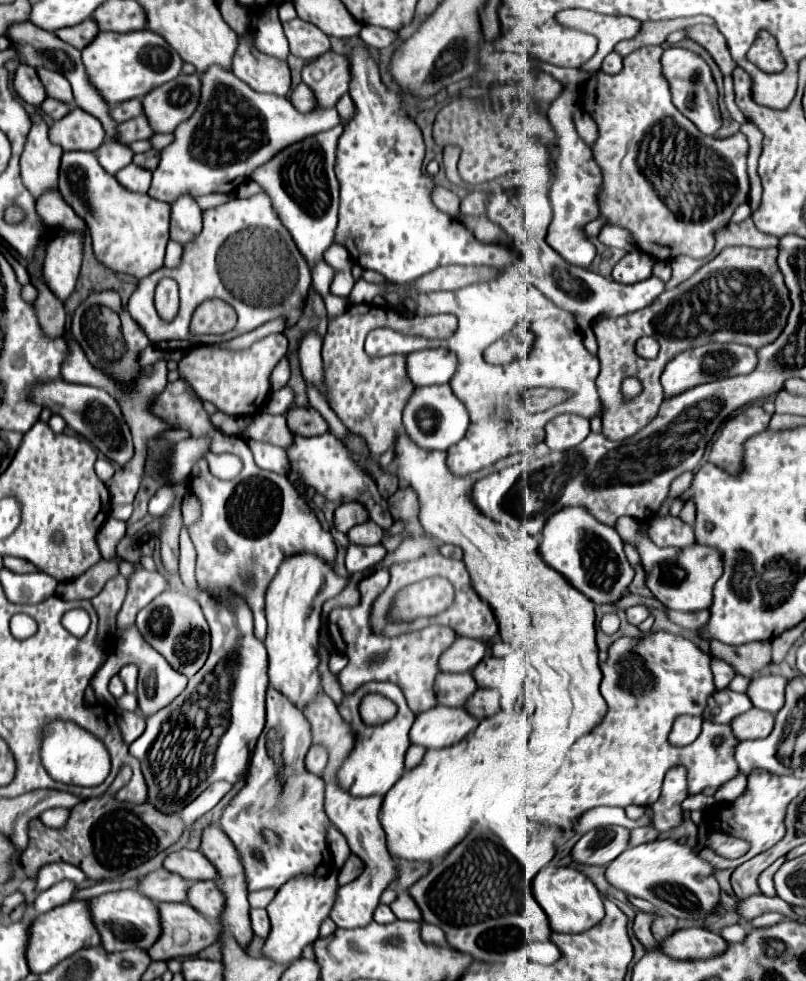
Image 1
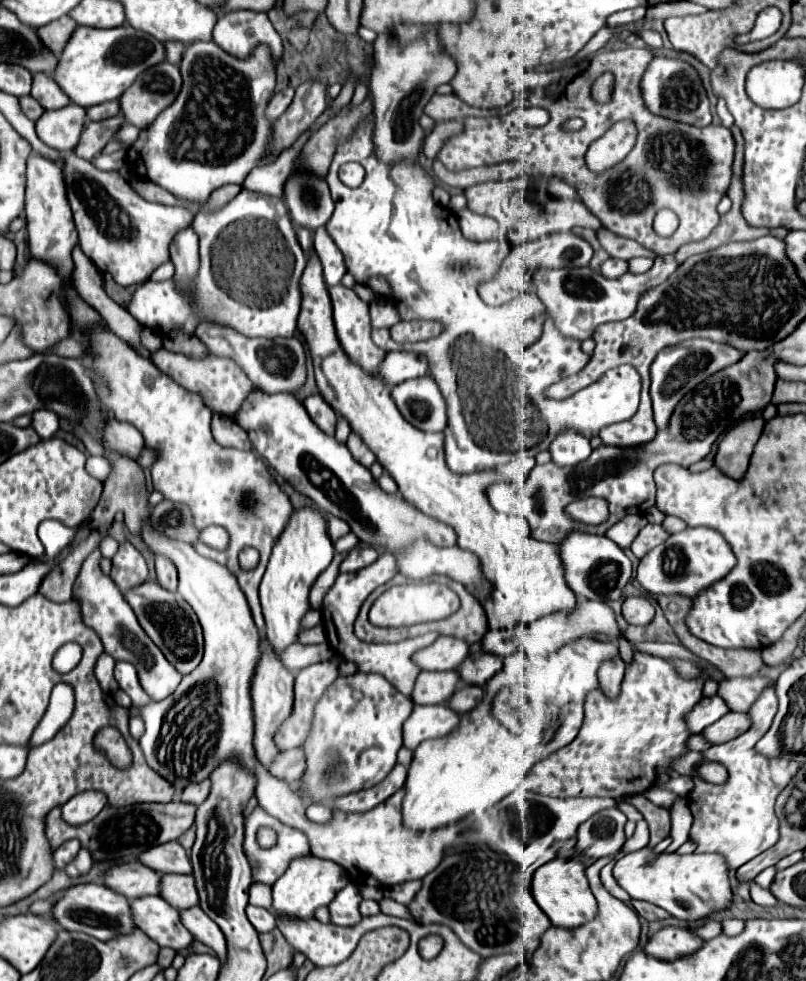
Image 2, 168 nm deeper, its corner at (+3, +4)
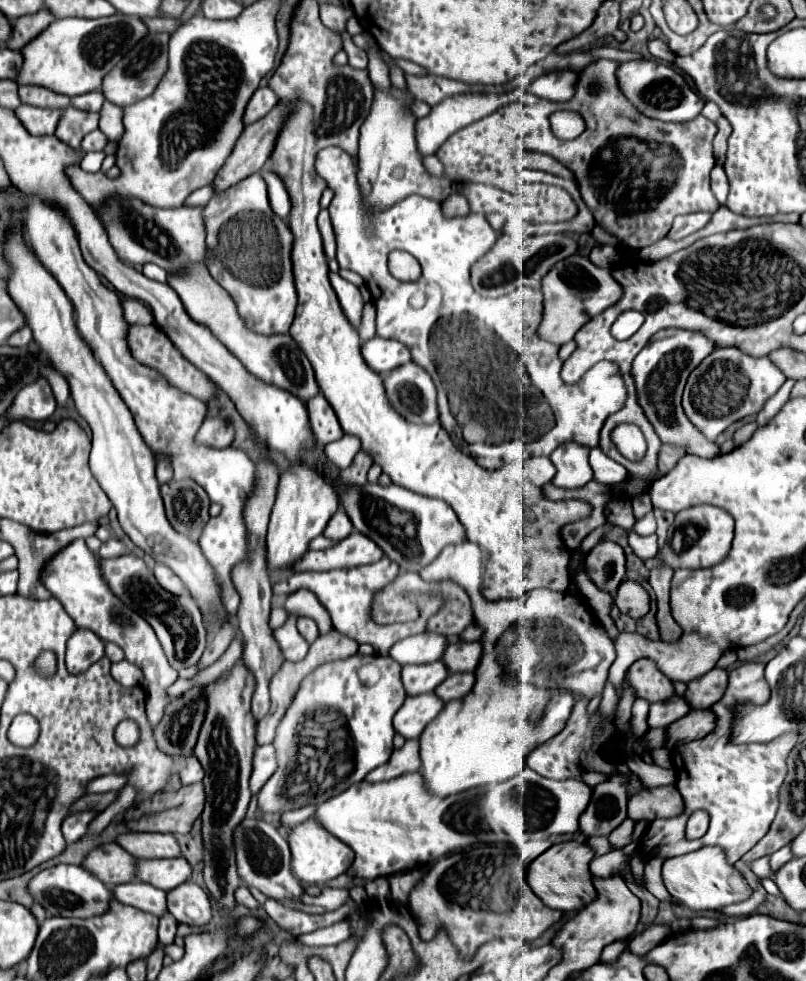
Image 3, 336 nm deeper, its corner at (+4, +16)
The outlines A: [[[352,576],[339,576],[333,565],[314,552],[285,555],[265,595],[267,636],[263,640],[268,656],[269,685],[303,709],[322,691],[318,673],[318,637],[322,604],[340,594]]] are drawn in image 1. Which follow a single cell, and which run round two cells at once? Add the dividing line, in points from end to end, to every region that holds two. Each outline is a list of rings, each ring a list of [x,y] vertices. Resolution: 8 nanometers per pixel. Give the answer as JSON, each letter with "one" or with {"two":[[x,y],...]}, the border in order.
{"A":"one"}

